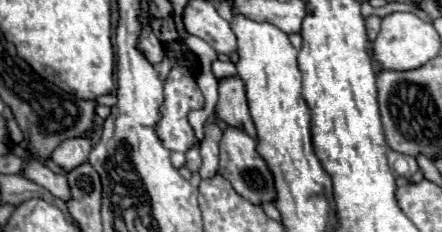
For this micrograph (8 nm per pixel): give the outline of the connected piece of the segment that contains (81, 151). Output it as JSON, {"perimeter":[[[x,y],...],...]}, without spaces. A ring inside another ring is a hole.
{"perimeter":[[[74,137],[66,139],[52,151],[52,161],[62,167],[64,171],[70,171],[84,163],[88,159],[88,153],[92,149],[92,141],[88,137]]]}

